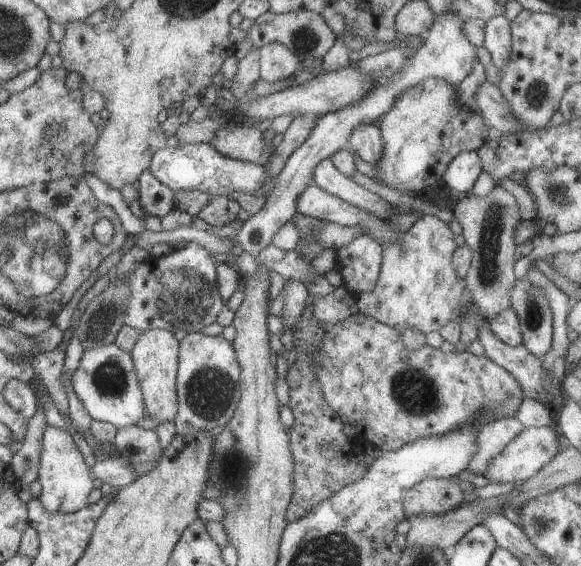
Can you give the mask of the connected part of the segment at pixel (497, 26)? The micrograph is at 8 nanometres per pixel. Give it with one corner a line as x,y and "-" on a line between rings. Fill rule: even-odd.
505,16
491,17
485,21
483,47
490,54
491,64
501,69
511,53
510,21

